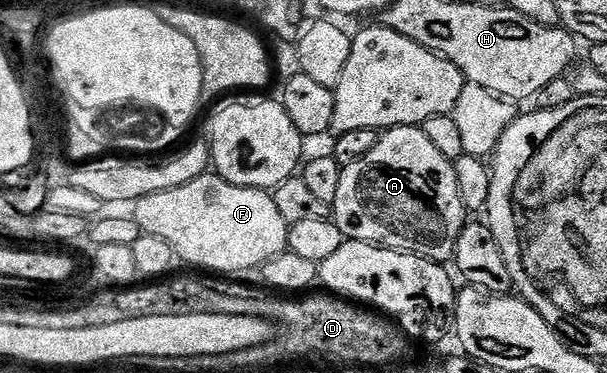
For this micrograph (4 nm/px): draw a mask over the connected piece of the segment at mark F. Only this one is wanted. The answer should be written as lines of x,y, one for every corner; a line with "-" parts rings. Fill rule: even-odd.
206,175
183,187
141,197
132,206
131,216
137,221
142,234
162,237
180,260
182,257
189,265
214,269
217,273
256,270
272,257
286,252
289,243
289,224
283,215
279,215
279,207
275,207
272,192
232,185
216,175

